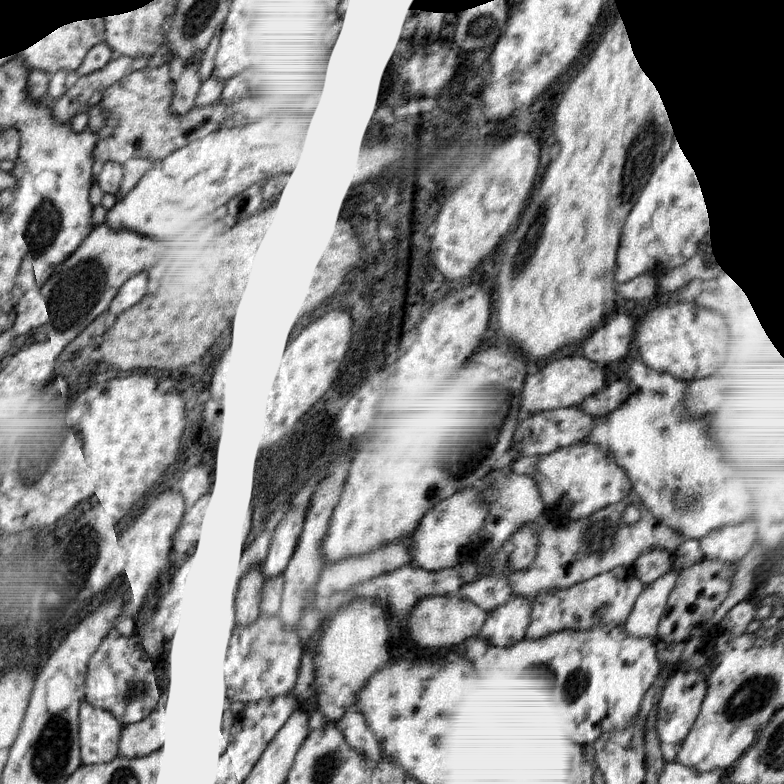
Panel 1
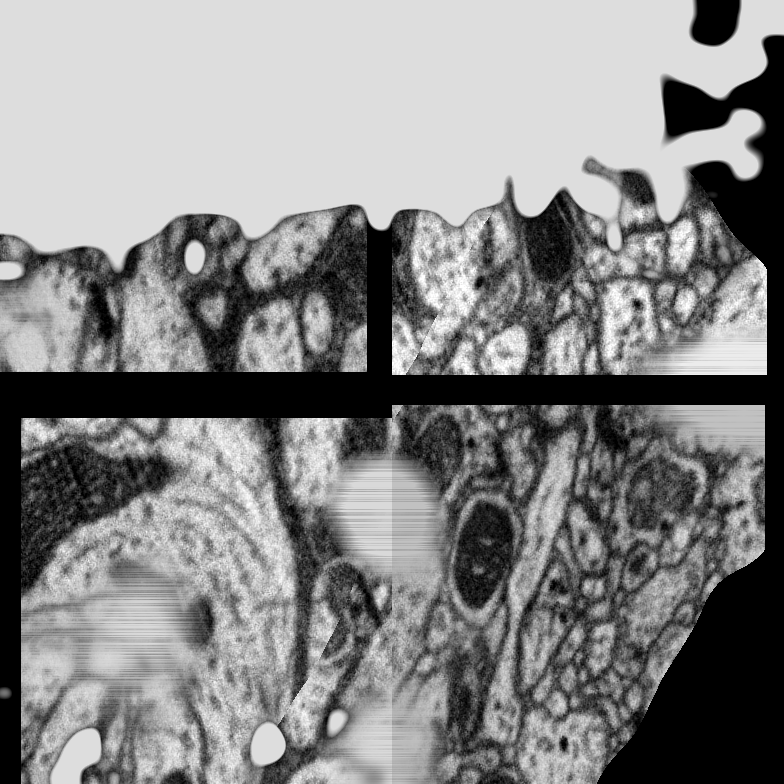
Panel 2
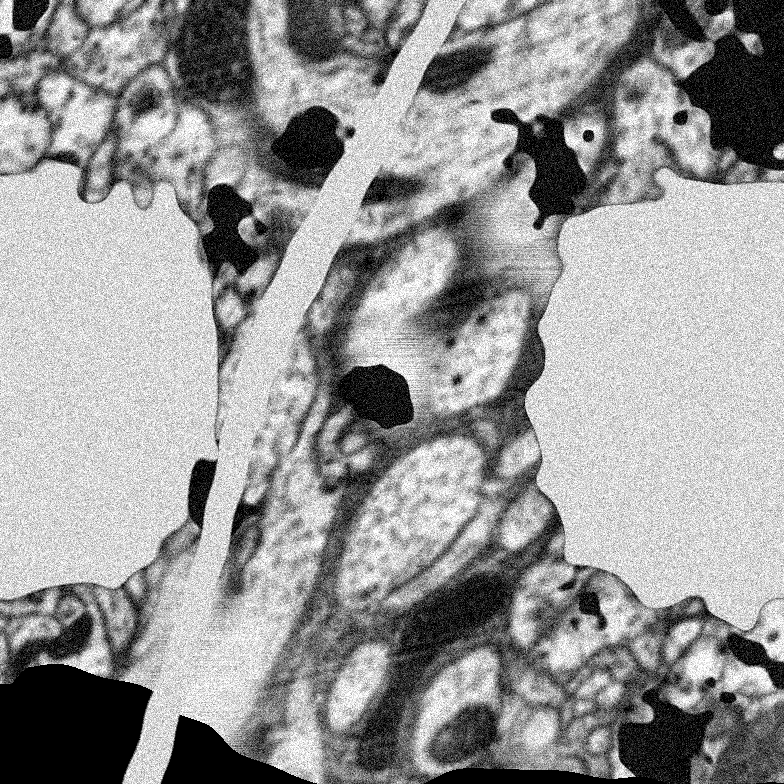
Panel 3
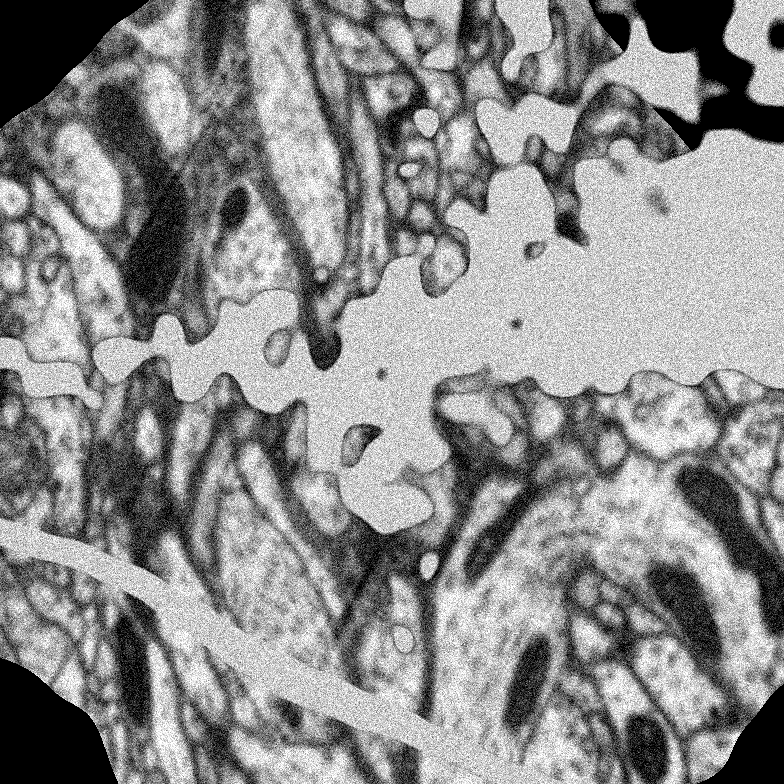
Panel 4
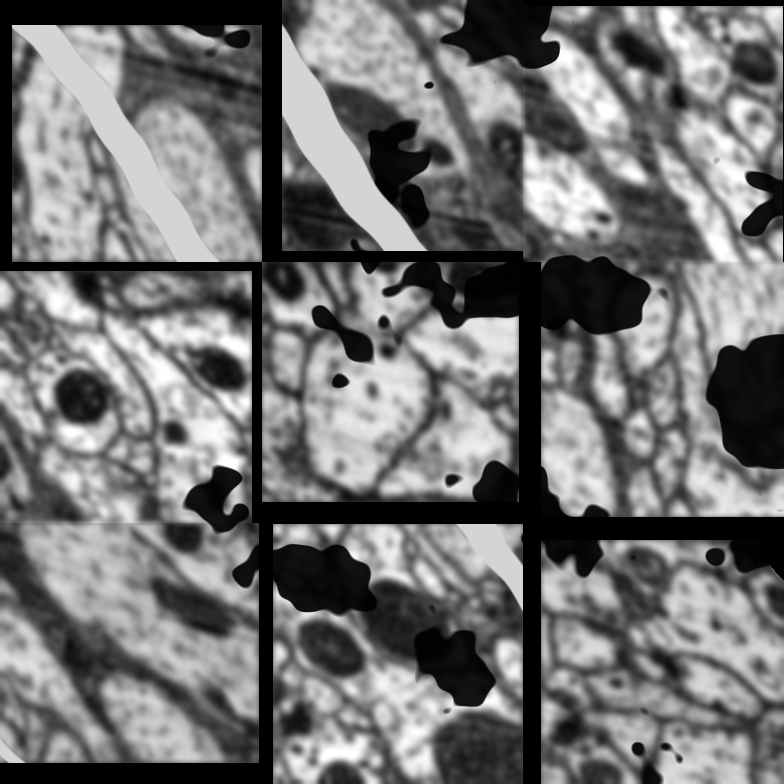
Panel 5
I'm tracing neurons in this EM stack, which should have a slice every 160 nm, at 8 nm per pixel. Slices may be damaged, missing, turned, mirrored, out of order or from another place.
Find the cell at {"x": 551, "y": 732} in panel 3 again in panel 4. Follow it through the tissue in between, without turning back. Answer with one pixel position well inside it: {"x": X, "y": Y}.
{"x": 8, "y": 196}

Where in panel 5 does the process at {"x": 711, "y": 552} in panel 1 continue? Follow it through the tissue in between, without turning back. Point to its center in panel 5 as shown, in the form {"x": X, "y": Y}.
{"x": 581, "y": 644}

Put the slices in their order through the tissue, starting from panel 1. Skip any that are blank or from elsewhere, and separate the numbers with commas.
1, 5, 4, 3, 2

